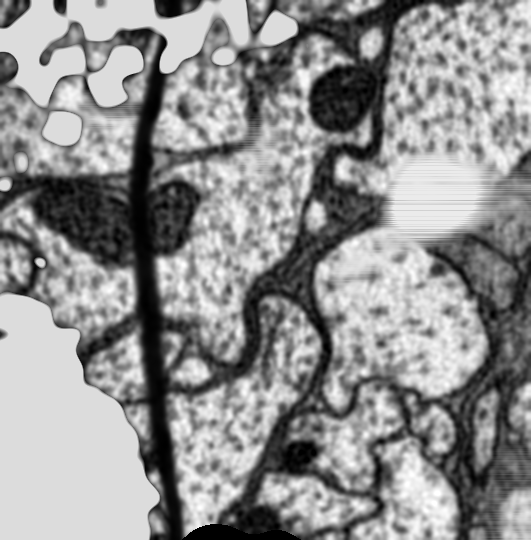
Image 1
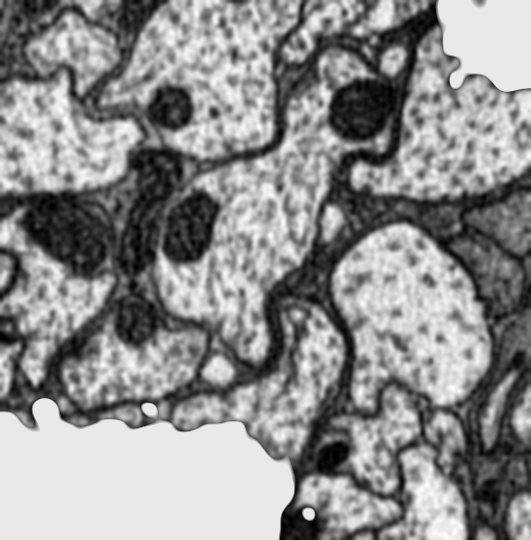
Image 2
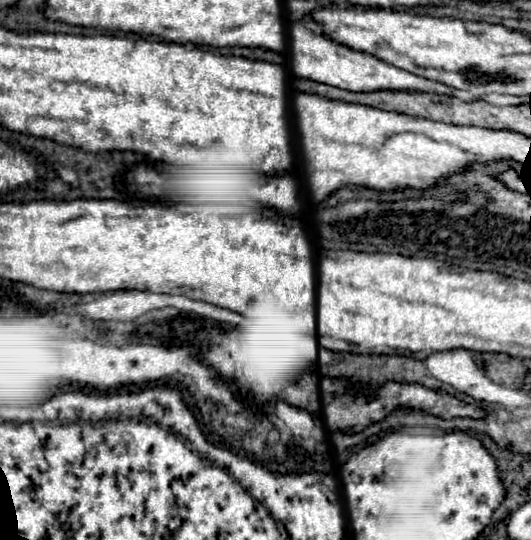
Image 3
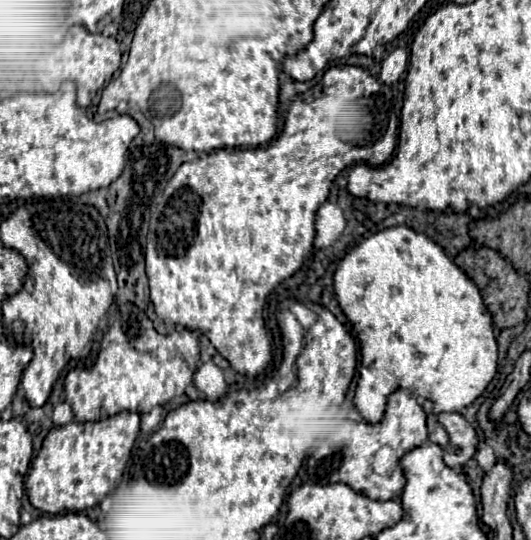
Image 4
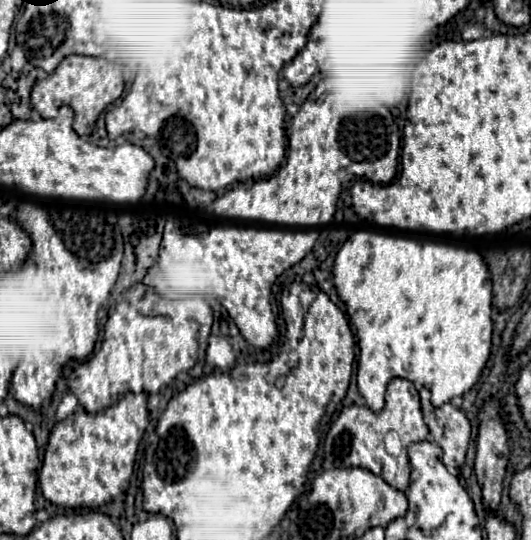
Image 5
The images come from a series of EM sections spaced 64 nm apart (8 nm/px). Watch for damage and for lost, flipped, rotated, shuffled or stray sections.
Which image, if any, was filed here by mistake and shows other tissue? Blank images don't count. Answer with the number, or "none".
3

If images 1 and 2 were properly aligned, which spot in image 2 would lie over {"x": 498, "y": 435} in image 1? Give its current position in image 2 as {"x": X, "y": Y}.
{"x": 500, "y": 443}

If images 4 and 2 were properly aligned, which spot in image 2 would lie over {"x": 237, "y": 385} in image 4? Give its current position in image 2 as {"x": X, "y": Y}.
{"x": 243, "y": 380}

